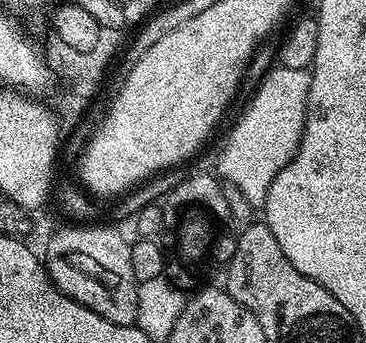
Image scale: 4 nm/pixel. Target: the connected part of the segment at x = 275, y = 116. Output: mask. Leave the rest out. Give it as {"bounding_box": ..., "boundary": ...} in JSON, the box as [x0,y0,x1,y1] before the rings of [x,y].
{"bounding_box":[218,65,311,205],"boundary":[[[279,65],[260,83],[260,88],[252,95],[248,108],[240,115],[240,120],[232,127],[224,148],[218,151],[219,168],[218,175],[225,184],[237,186],[242,191],[243,197],[253,205],[263,204],[264,198],[268,196],[270,185],[282,169],[296,155],[300,144],[300,138],[304,132],[304,118],[308,116],[308,94],[310,93],[311,70],[286,69]]]}

